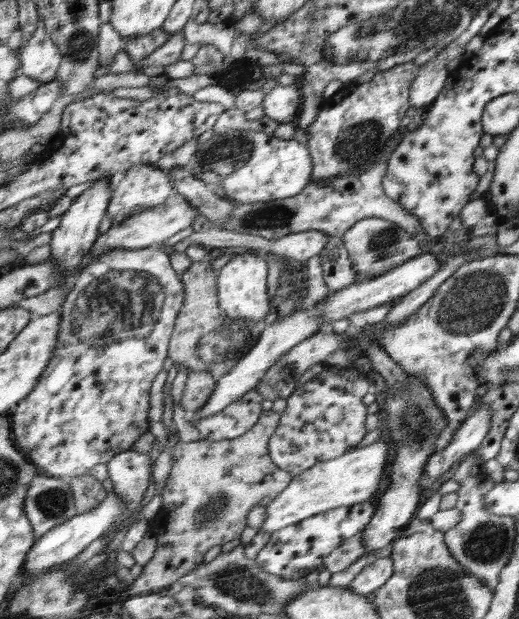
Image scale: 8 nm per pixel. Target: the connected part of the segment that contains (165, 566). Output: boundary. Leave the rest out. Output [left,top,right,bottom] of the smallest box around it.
[129,409,293,596]

